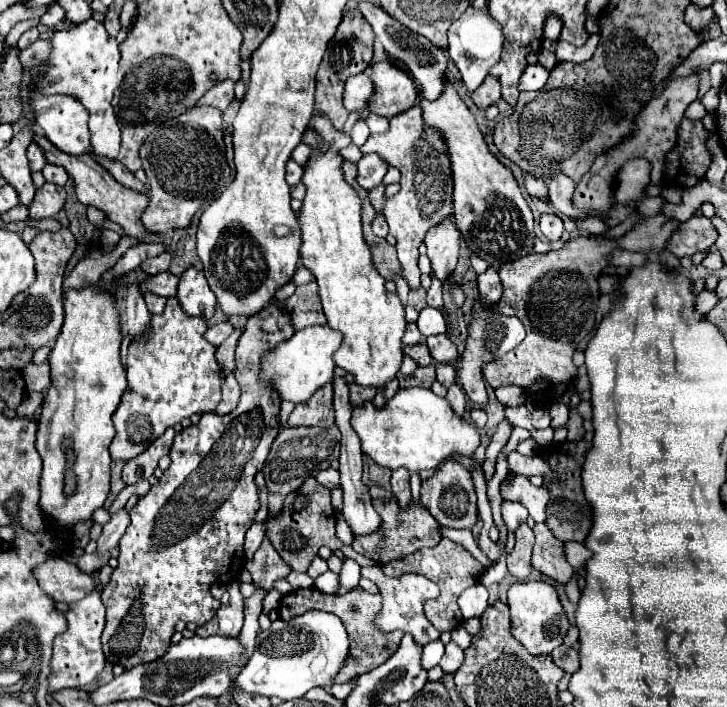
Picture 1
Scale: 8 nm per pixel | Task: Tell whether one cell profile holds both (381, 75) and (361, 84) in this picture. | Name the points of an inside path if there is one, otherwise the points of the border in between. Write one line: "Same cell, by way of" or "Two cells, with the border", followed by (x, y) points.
Two cells, with the border (369, 113), (369, 110), (366, 108), (367, 101), (372, 97), (373, 94), (373, 84), (372, 79), (370, 77)

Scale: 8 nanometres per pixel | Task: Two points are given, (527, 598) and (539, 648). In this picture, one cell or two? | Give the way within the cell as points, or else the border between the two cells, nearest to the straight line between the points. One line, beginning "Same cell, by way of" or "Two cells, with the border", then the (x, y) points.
Same cell, by way of (537, 640)

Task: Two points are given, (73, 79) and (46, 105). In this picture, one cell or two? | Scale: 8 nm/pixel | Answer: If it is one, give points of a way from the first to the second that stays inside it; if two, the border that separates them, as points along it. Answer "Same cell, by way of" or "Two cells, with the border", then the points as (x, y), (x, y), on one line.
Two cells, with the border (35, 83), (39, 93), (45, 95), (65, 94), (77, 98), (77, 101), (80, 101), (81, 105), (84, 105), (84, 108), (89, 112), (91, 139)

